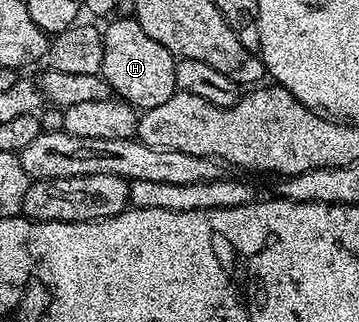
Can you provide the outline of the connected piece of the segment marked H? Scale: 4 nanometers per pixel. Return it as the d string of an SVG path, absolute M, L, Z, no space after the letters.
M134 17L115 19L111 20L113 23L109 27L103 28L104 48L100 74L104 76L109 88L125 103L141 112L170 101L170 97L174 97L177 92L174 81L177 56L170 49L158 45L158 41L146 34L146 29L142 29Z

